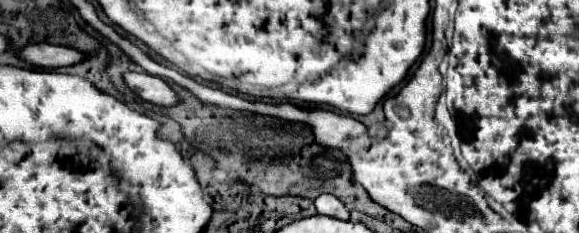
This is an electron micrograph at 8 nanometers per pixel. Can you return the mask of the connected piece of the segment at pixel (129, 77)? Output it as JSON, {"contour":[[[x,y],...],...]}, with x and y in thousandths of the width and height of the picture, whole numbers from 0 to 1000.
{"contour":[[[214,313],[214,356],[238,399],[249,433],[269,442],[269,451],[304,451],[307,416],[304,399],[276,339],[256,313]]]}

